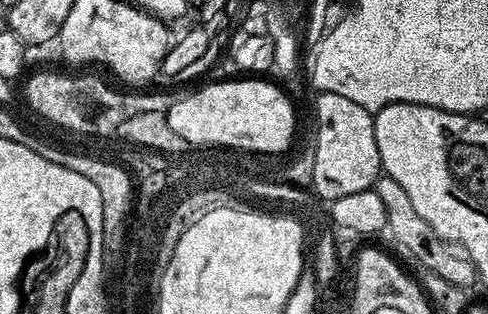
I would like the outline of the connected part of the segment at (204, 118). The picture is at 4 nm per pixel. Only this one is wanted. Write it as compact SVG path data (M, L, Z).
M265 77L237 78L241 79L209 83L175 100L166 112L171 129L175 129L183 141L194 139L240 144L274 152L286 145L293 147L297 119L293 116L292 101L275 84L268 83Z

